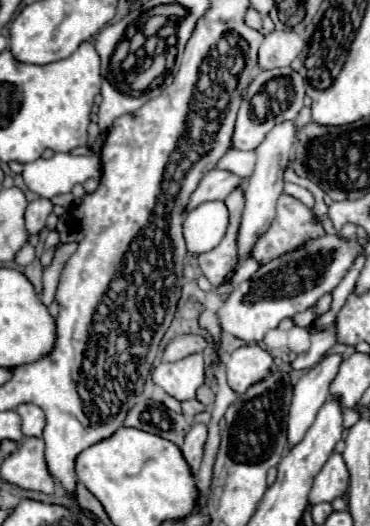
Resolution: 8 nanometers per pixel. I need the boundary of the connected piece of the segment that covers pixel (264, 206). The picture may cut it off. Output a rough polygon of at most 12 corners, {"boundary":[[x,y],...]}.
{"boundary":[[295,123],[275,125],[243,185],[239,263],[269,229]]}

